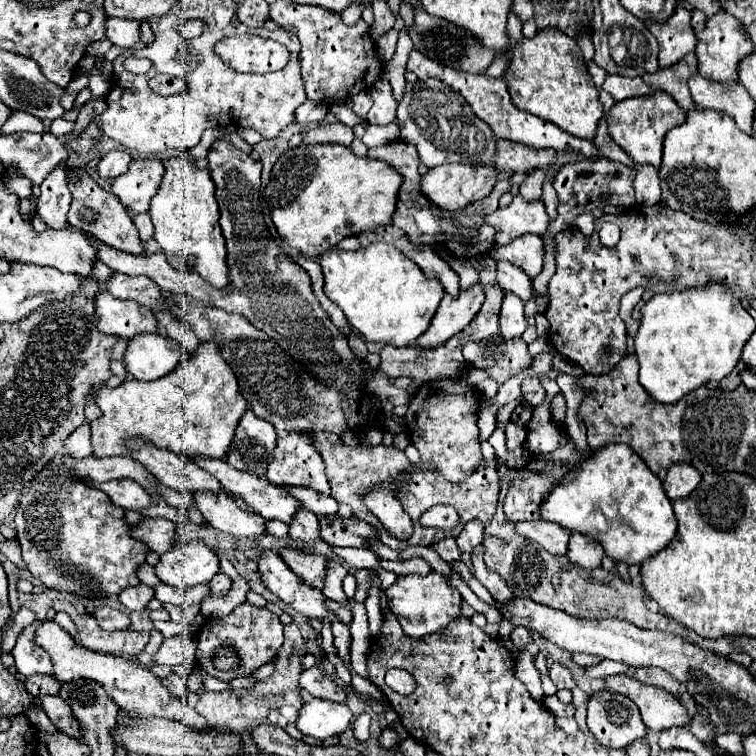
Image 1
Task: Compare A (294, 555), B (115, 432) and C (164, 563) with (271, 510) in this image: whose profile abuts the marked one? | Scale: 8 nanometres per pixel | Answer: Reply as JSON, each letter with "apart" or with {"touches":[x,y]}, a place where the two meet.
{"A":"apart","B":{"touches":[208,456]},"C":"apart"}

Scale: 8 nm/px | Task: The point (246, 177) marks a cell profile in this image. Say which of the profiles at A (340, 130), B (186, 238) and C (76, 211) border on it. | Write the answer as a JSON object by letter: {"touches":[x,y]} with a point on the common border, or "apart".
{"A":"apart","B":{"touches":[222,236]},"C":{"touches":[118,250]}}

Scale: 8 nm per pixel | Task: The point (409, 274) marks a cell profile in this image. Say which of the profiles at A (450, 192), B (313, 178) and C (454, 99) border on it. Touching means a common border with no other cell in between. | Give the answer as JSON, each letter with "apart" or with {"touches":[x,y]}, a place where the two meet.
{"A":"apart","B":{"touches":[326,250]},"C":"apart"}

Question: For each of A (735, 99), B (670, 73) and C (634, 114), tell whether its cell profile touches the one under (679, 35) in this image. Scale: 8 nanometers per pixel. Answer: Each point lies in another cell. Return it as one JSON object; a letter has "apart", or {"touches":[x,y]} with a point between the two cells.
{"A":"apart","B":{"touches":[676,61]},"C":"apart"}

